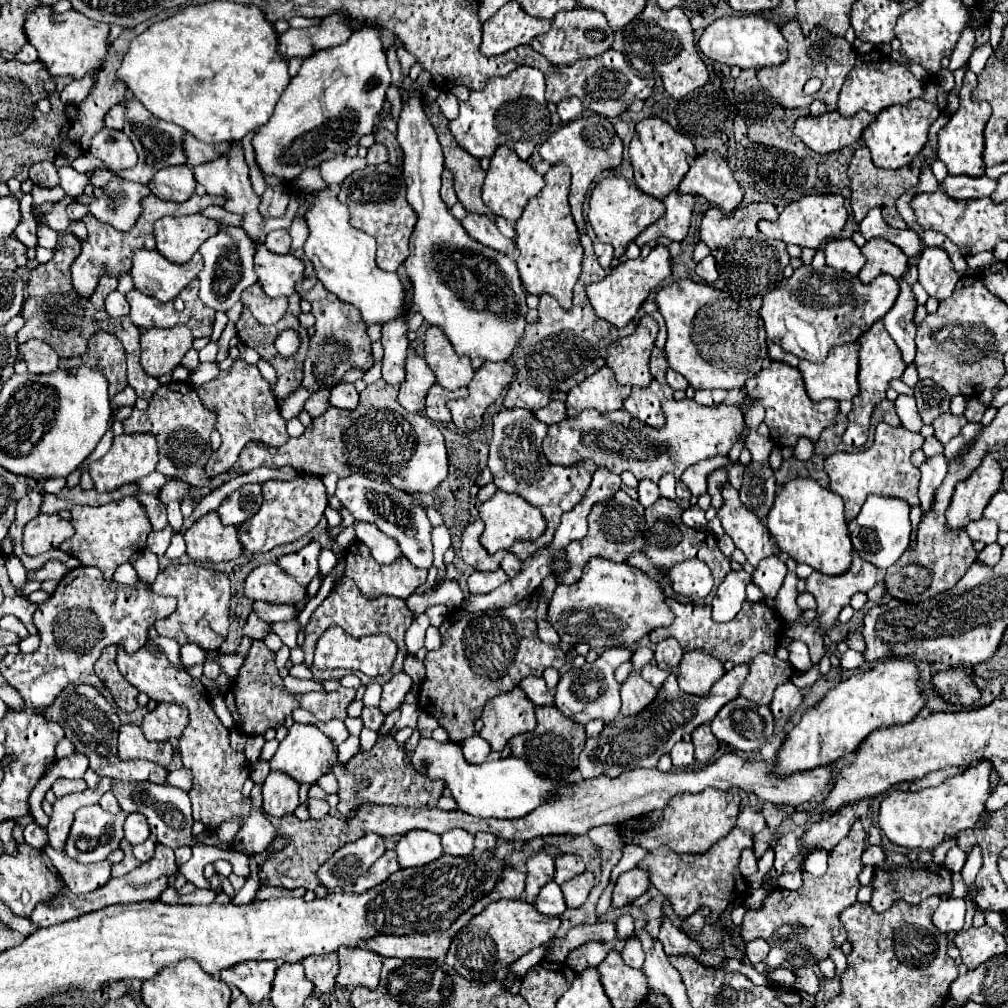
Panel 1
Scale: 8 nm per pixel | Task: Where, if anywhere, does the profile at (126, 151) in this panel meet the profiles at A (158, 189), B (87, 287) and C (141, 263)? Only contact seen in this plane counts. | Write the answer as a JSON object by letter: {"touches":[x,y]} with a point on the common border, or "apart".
{"A":"apart","B":"apart","C":"apart"}

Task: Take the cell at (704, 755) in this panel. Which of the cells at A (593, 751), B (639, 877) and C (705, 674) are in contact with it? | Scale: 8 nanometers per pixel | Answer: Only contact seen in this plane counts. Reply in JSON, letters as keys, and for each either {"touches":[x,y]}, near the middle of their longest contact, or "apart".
{"A":{"touches":[699,726]},"B":"apart","C":"apart"}

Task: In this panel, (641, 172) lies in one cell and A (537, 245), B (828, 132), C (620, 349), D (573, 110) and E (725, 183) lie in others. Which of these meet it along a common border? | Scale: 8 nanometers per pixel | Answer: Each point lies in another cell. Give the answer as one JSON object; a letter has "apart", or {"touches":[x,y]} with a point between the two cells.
{"A":"apart","B":"apart","C":"apart","D":"apart","E":{"touches":[687,170]}}

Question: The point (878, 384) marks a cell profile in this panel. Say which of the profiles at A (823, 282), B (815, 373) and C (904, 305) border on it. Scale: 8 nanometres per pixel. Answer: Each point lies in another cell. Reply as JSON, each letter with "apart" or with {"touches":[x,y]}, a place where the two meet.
{"A":{"touches":[869,328]},"B":{"touches":[857,371]},"C":{"touches":[894,342]}}

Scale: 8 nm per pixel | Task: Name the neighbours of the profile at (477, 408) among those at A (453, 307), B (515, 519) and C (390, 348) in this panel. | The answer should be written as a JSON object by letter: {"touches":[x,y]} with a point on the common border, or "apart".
{"A":{"touches":[497,361]},"B":"apart","C":"apart"}

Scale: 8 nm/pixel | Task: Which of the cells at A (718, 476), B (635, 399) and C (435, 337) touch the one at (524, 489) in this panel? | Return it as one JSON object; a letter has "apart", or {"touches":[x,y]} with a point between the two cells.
{"A":"apart","B":"apart","C":"apart"}

